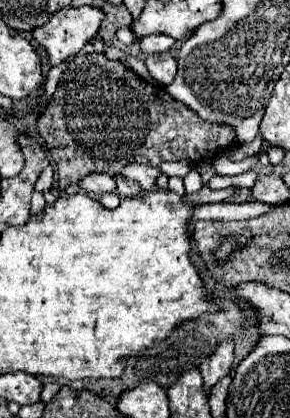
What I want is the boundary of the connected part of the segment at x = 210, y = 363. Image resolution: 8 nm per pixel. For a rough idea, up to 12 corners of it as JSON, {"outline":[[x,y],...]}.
{"outline":[[233,339],[201,363],[207,393],[233,365]]}

